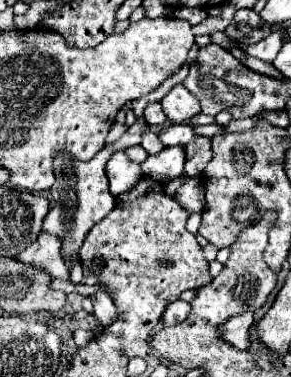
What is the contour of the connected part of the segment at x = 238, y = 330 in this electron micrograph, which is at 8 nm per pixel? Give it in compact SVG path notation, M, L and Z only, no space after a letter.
M253 313L235 315L221 329L221 337L239 349L249 349L251 347L251 327L253 327Z

